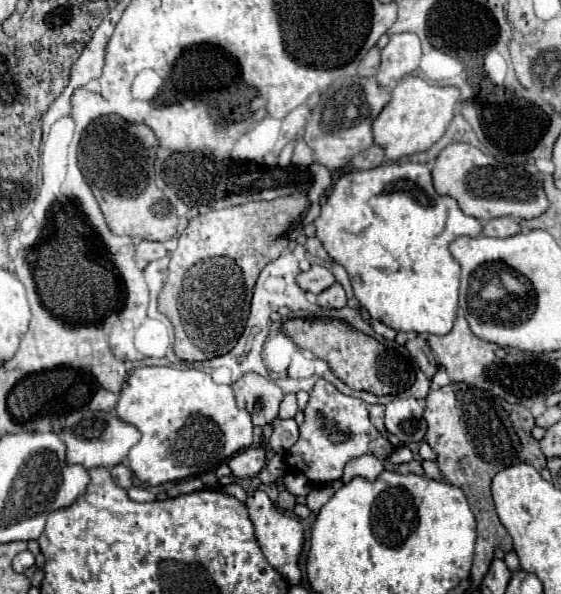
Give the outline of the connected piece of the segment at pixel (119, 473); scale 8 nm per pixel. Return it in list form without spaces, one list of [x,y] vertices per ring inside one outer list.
[[[117,464],[111,468],[111,476],[115,478],[115,484],[121,486],[121,488],[131,488],[131,482],[133,482],[133,474],[129,472],[129,468],[125,464]]]

